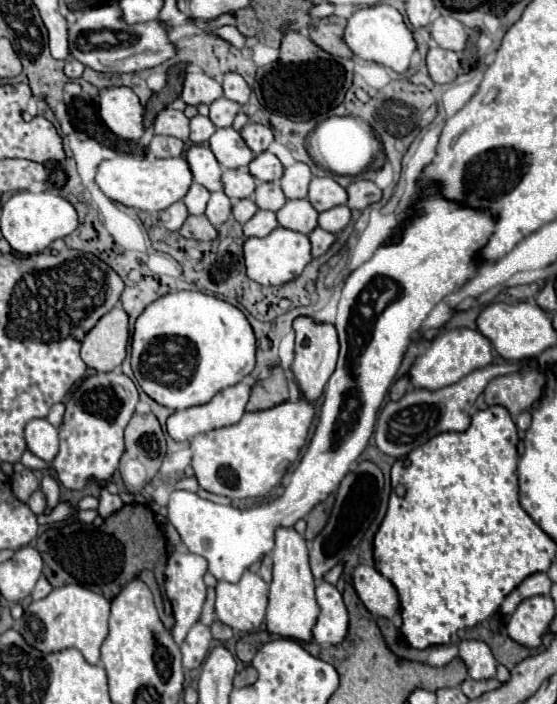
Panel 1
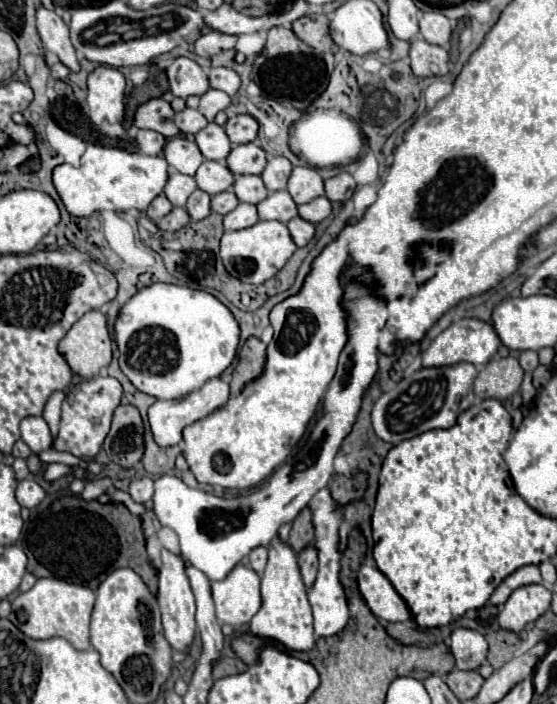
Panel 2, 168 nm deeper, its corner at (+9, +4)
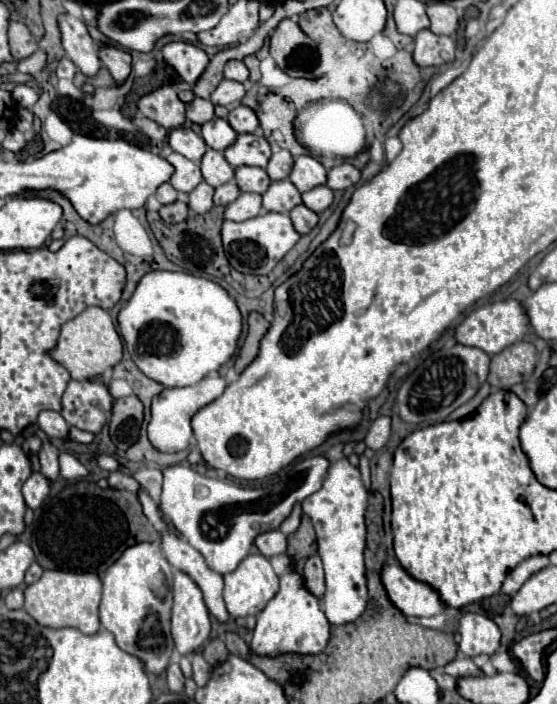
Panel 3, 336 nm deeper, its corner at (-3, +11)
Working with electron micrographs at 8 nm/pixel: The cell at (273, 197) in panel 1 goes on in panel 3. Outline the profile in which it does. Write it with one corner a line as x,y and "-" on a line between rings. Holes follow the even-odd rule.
240,166
234,172
234,180
240,188
240,192
256,192
256,194
264,194
270,186
270,178
266,174
264,168
256,168
256,166

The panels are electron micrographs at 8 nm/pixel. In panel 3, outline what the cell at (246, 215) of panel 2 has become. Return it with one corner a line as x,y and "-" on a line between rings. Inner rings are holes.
240,194
232,204
226,206
224,218
242,222
248,218
254,218
262,212
262,196
260,194

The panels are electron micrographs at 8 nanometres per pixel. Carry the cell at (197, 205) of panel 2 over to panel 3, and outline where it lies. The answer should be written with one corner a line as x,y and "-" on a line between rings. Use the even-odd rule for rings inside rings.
200,182
190,194
188,194
188,208
196,214
204,214
208,212
214,204
212,204
212,194
214,194
214,188
206,182

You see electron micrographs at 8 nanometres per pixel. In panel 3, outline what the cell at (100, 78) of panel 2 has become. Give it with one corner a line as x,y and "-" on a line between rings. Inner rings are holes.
100,46
100,60
114,76
116,84
122,84
130,74
130,54
116,46

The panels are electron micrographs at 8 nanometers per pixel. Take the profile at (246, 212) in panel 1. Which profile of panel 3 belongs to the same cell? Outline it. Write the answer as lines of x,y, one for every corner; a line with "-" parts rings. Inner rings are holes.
226,182
222,186
218,186
214,190
214,204
220,204
220,206
228,206
232,200
236,200
236,196
240,196
240,190
236,186
236,182

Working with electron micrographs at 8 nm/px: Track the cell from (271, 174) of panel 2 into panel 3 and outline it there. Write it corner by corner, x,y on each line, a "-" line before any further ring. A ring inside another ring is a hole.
276,150
266,166
266,172
268,172
270,180
282,180
282,178
290,176
292,164
294,164
294,158
288,150

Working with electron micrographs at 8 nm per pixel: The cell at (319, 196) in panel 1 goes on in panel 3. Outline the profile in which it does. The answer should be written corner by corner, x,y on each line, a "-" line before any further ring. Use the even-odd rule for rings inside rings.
298,156
290,172
290,182
300,192
308,192
314,186
320,186
326,182
326,168
312,156

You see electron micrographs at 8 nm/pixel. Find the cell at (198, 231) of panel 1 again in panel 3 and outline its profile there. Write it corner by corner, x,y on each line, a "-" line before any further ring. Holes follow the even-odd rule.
176,200
172,204
166,204
160,208
160,218
166,222
166,224
176,224
176,222
182,222
184,218
188,216
188,204
184,200

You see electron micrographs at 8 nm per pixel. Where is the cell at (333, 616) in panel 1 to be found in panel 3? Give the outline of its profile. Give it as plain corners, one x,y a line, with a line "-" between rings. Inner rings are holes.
346,458
332,464
322,482
322,488
302,500
302,510
306,516
310,516
312,526
316,530
318,556
322,558
324,564
326,594
322,600
322,608
330,624
354,622
364,612
368,602
366,566
364,566
366,500
368,500
368,490
362,484
360,470
352,466

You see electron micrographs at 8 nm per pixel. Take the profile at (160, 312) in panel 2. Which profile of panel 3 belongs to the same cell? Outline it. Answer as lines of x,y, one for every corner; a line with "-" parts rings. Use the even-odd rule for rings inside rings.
152,270
142,276
132,298
120,310
118,326
134,364
148,378
164,384
166,388
172,388
172,386
192,386
200,382
206,374
220,370
220,366
228,358
232,358
238,336
242,332
242,316
236,302
228,296
228,292
220,284
186,272

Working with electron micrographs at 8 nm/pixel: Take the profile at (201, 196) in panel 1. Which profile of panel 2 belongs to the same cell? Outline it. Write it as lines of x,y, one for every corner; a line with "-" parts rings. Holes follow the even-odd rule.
172,173
164,187
164,195
170,199
170,203
174,207
184,207
184,203
188,201
188,195
192,195
194,189
196,189
194,177
188,177
182,173

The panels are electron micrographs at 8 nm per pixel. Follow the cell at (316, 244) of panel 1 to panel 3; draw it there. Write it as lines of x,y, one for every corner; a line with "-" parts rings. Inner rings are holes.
298,204
296,208
292,208
290,218
292,218
292,224
298,234
308,234
318,222
318,214
312,212
310,208
306,208
304,204

